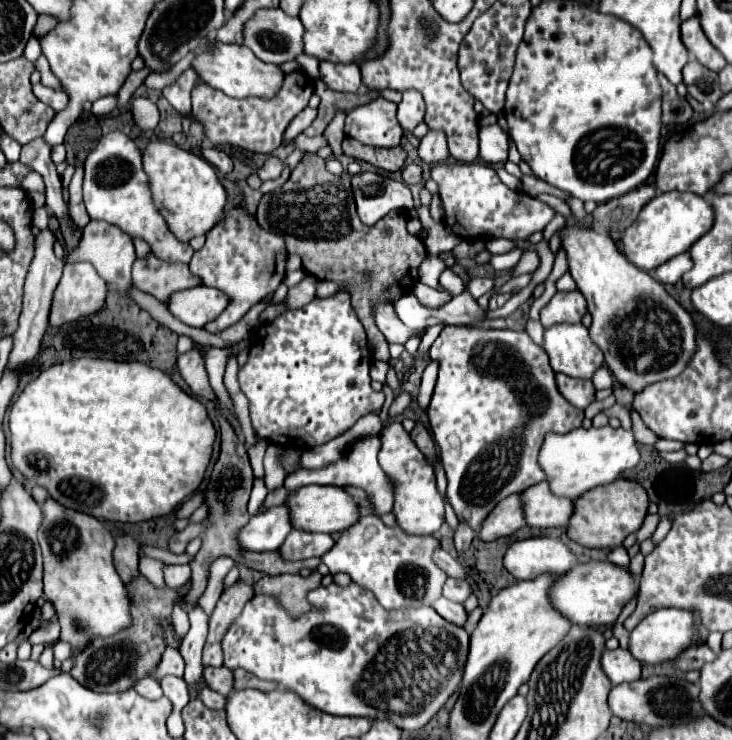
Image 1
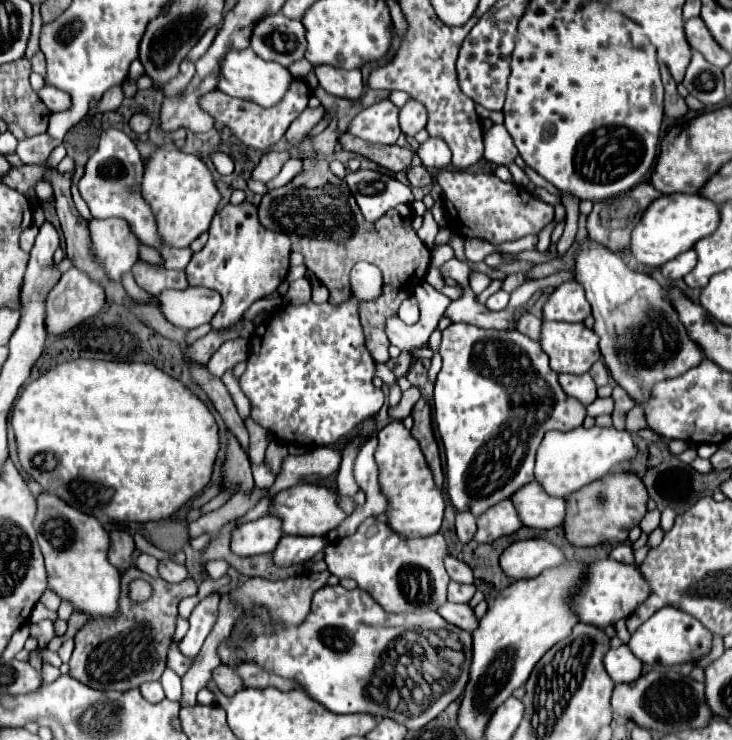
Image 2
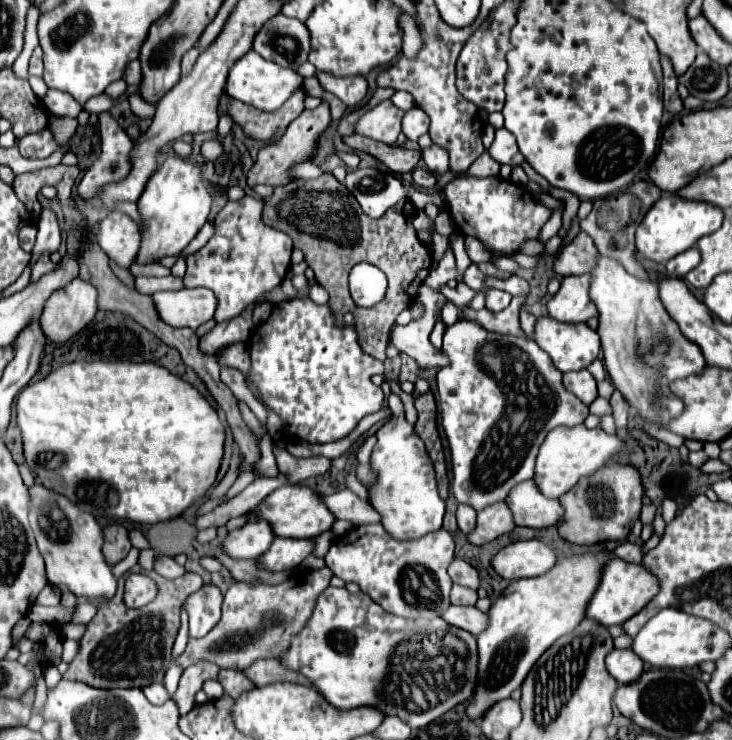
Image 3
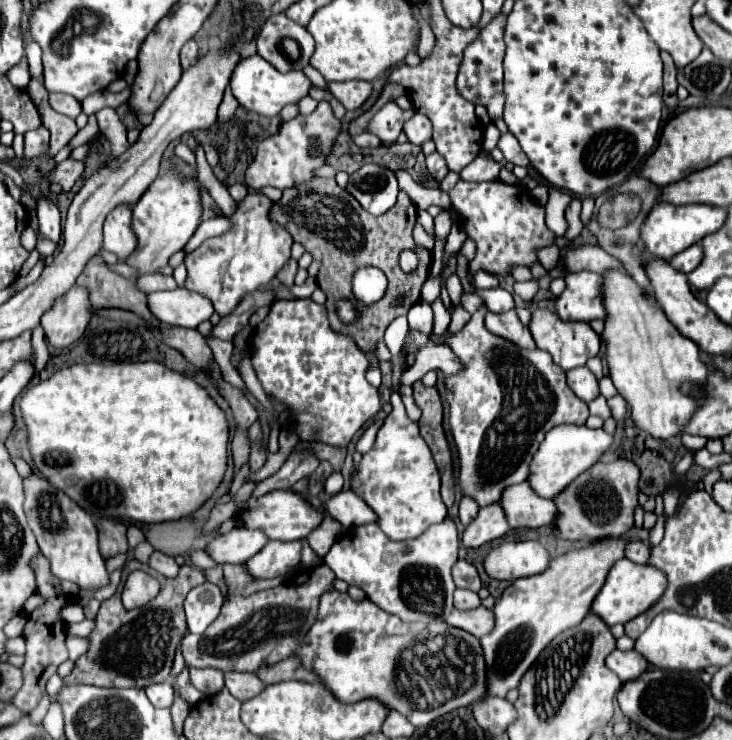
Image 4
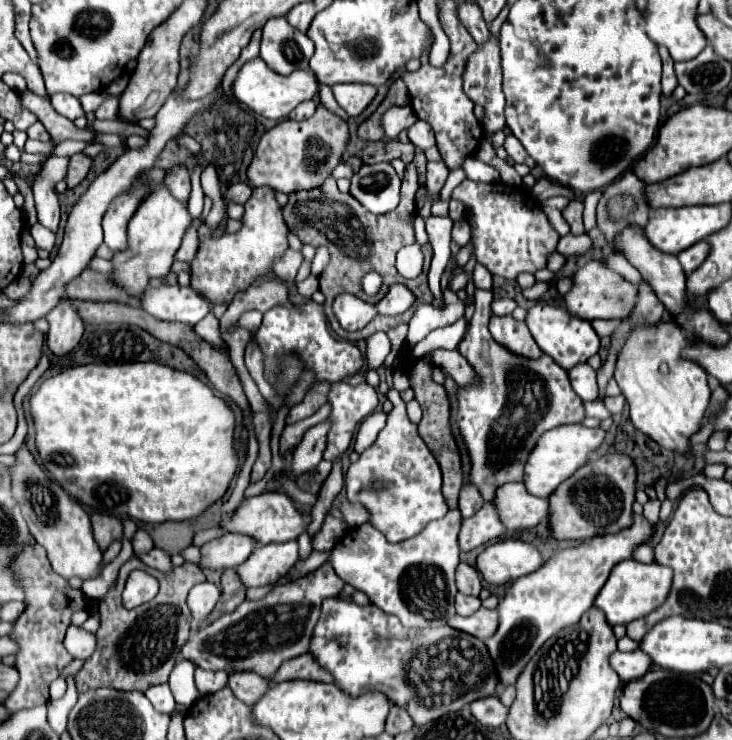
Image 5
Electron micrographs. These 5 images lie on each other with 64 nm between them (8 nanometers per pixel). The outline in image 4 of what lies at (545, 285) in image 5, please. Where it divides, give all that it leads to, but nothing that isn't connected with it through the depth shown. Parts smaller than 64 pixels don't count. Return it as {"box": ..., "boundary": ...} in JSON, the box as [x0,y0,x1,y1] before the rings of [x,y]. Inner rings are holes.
{"box":[514,280,539,301],"boundary":[[[536,280],[528,282],[516,282],[514,292],[525,301],[531,301],[539,290],[539,284]]]}

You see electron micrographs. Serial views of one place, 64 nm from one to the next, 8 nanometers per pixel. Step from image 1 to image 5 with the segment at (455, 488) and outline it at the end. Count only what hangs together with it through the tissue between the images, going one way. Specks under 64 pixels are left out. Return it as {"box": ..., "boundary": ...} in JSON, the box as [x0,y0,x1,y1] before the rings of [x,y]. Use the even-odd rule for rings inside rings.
{"box":[458,288,584,502],"boundary":[[[476,288],[474,296],[478,298],[476,310],[458,352],[470,360],[474,370],[480,374],[482,384],[462,388],[458,398],[458,426],[472,458],[470,482],[476,484],[484,500],[490,502],[498,486],[522,480],[522,464],[526,462],[540,434],[562,424],[582,422],[584,406],[570,386],[568,372],[550,356],[528,360],[522,356],[512,356],[512,352],[496,344],[496,340],[490,336],[486,318],[486,314],[490,314],[494,294],[492,290]]]}

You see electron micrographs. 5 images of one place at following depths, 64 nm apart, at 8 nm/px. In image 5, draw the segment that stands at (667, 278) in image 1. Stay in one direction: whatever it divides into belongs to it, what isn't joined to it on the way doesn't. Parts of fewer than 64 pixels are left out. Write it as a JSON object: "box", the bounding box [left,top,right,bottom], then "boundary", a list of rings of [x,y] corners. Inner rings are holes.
{"box":[678,240,710,274],"boundary":[[[700,240],[698,244],[694,244],[694,246],[686,248],[684,252],[680,252],[680,254],[678,254],[678,260],[680,260],[684,272],[686,272],[686,274],[688,274],[688,272],[694,272],[694,270],[706,260],[708,252],[710,252],[710,244],[708,244],[706,240]]]}

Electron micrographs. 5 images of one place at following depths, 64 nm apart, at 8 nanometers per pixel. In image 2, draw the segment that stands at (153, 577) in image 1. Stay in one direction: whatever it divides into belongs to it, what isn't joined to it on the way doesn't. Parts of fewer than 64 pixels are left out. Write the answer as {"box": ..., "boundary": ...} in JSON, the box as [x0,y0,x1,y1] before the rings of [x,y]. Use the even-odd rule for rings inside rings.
{"box":[136,554,158,578],"boundary":[[[140,554],[136,566],[138,566],[142,572],[158,578],[158,560],[156,560],[154,556],[150,556],[150,554]]]}

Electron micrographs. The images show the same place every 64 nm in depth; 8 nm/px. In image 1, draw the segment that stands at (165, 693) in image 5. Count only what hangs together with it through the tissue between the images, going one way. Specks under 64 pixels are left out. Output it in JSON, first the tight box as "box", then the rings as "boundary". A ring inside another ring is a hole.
{"box":[134,678,162,700],"boundary":[[[144,678],[144,680],[136,682],[134,690],[136,690],[138,694],[142,694],[144,698],[148,698],[148,700],[158,700],[158,698],[162,698],[160,682],[154,680],[154,678]]]}

